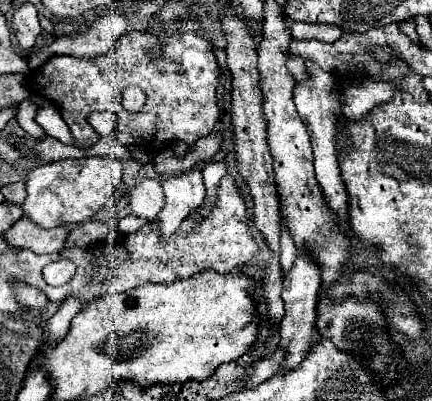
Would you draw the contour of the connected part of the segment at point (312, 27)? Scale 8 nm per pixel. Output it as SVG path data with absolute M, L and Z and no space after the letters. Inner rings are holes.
M291 22L291 36L297 40L315 38L323 42L323 30L337 30L339 26L325 26L325 24L305 24L305 22Z

